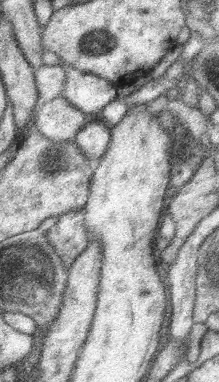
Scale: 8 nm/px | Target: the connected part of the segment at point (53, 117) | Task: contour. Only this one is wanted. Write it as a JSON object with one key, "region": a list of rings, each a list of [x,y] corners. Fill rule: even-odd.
{"region":[[[57,97],[49,101],[37,115],[37,129],[55,143],[77,141],[79,131],[95,121],[95,117],[85,115],[75,101],[67,97]]]}

